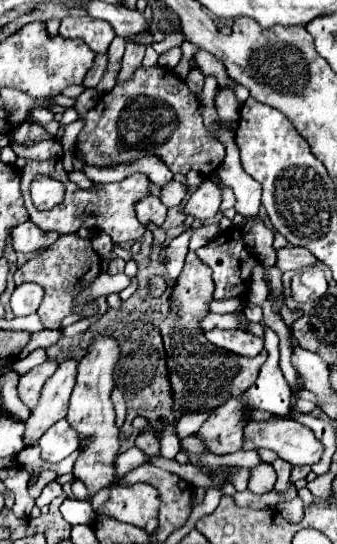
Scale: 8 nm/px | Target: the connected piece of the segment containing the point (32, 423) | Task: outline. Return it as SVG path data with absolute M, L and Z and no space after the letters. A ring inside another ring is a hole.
M72 358L62 362L54 376L44 384L44 392L40 392L40 404L30 410L30 418L24 422L24 446L38 444L42 434L66 416L68 400L76 384L76 364L78 362Z

